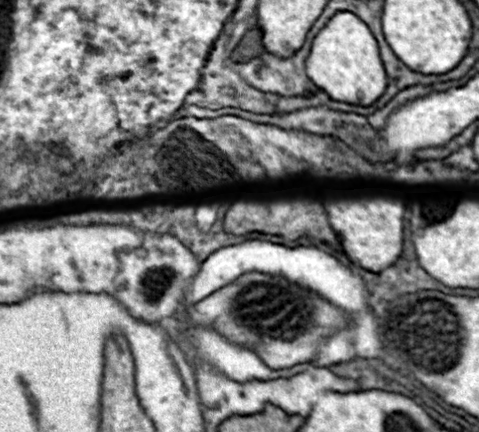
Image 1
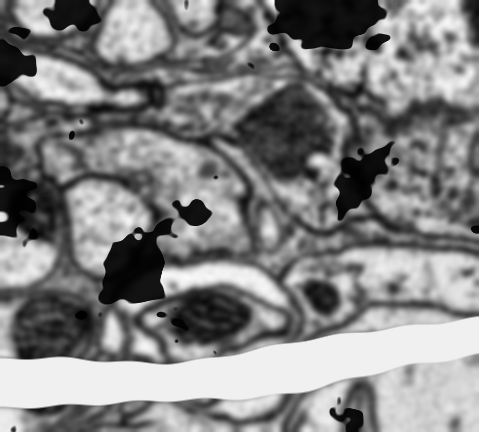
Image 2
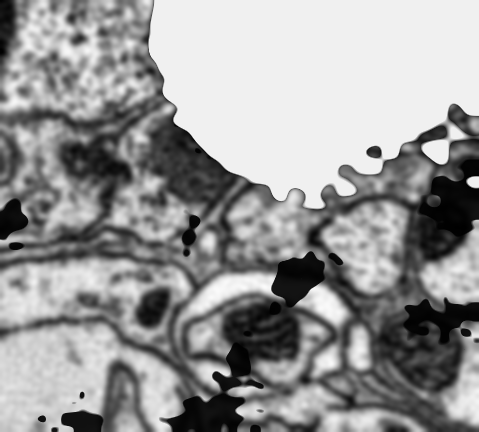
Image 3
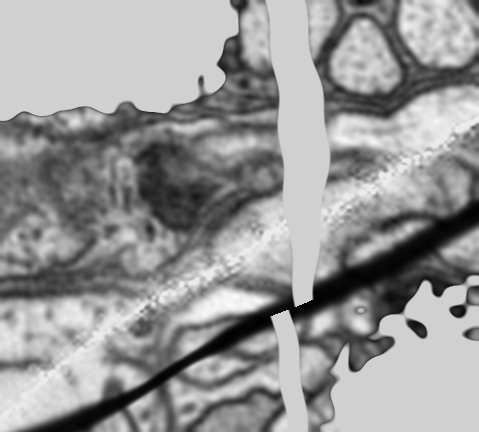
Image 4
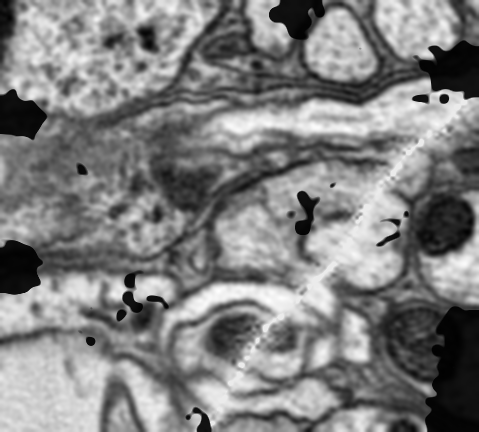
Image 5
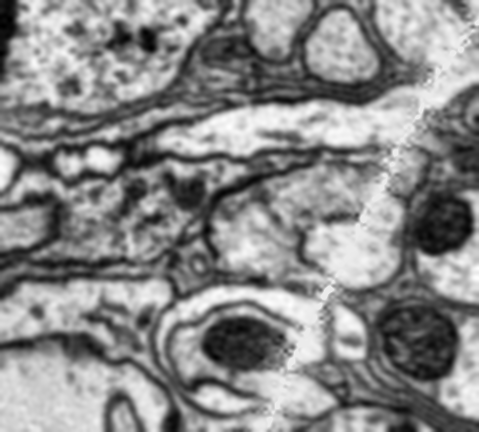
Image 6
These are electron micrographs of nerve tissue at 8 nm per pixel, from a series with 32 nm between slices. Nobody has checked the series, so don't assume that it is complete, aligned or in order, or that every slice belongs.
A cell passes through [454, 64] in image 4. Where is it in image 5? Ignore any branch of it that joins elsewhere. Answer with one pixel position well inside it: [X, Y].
[420, 23]

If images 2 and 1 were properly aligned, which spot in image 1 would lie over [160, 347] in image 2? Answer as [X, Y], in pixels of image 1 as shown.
[315, 348]

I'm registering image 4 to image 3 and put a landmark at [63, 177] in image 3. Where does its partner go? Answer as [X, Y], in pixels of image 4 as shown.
[51, 200]

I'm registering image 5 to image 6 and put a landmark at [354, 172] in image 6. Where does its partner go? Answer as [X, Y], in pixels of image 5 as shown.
[352, 170]

